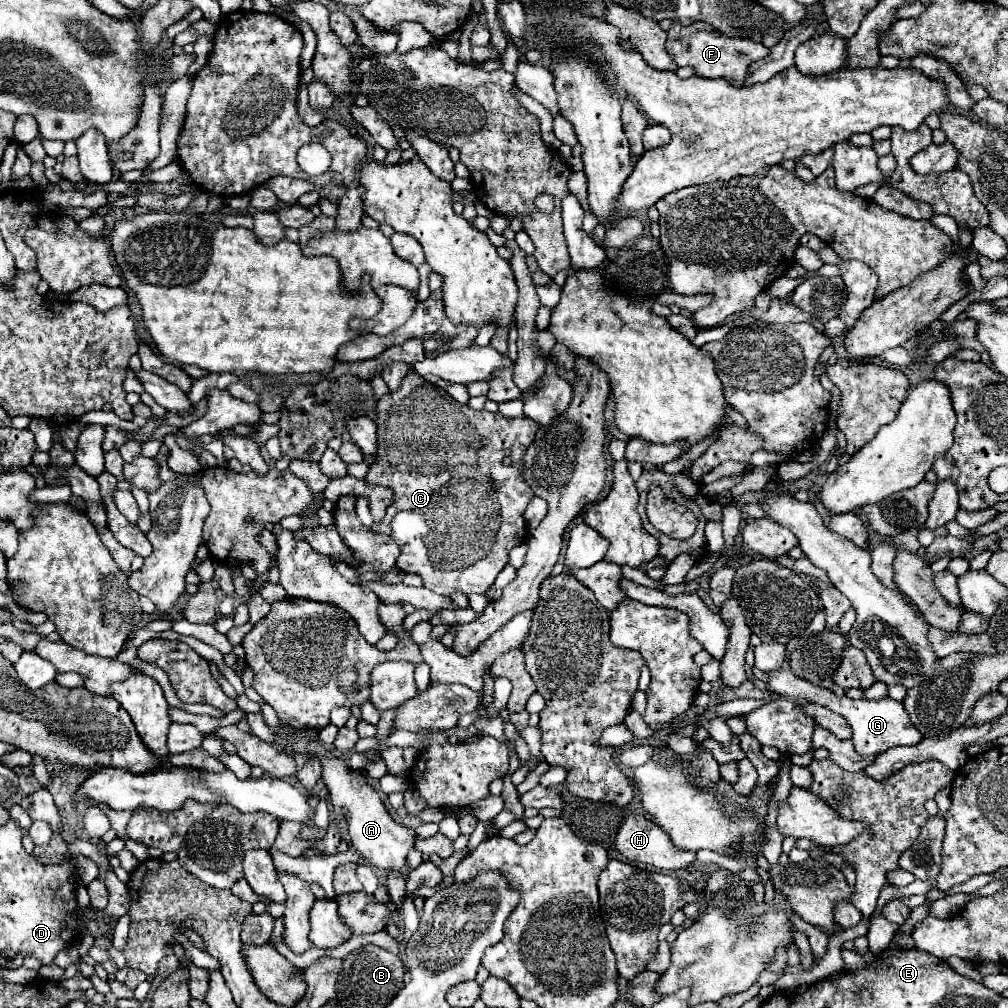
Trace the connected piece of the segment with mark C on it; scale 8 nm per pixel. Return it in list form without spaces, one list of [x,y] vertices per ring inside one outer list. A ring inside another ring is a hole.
[[[414,374],[404,378],[398,392],[378,400],[376,424],[378,450],[364,480],[368,484],[390,488],[394,492],[394,504],[388,506],[386,518],[374,522],[370,530],[394,538],[402,550],[396,568],[420,574],[428,590],[446,596],[452,596],[454,592],[466,596],[472,592],[486,594],[498,572],[506,566],[508,550],[526,540],[524,510],[534,494],[528,484],[524,484],[522,468],[518,468],[518,464],[522,464],[522,452],[534,440],[538,424],[526,416],[506,418],[500,412],[492,414],[462,406],[456,400],[450,400],[450,396],[434,384]]]

